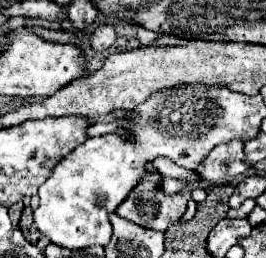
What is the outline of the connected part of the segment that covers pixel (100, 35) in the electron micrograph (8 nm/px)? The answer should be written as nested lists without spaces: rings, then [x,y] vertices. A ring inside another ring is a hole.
[[[101,24],[93,34],[89,34],[89,44],[97,52],[103,52],[109,46],[113,46],[115,40],[117,40],[117,34],[115,34],[113,26],[107,26],[107,24]]]

